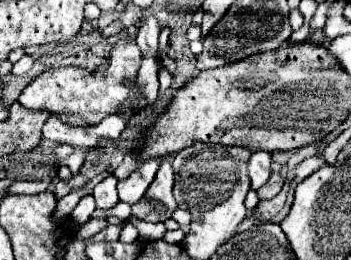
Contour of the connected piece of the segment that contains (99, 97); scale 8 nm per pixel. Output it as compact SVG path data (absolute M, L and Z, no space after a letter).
M121 37L113 47L107 61L93 71L65 65L43 71L35 77L19 95L19 103L27 109L47 109L51 113L65 113L65 115L79 115L89 125L101 123L101 119L109 115L129 117L133 113L135 103L145 103L143 91L135 83L137 71L141 67L143 55L133 37Z

